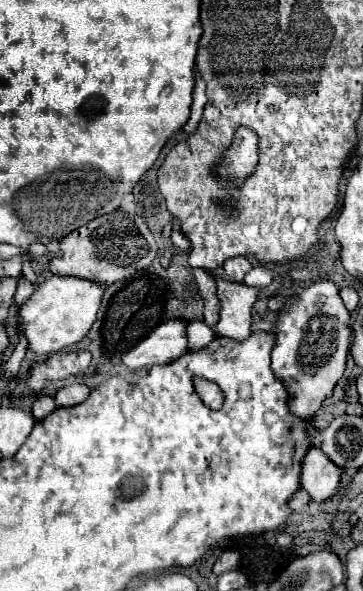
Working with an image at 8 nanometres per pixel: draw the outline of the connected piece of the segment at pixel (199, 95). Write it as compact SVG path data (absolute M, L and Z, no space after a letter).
M198 75L196 77L196 87L194 87L194 103L190 107L190 119L186 121L184 125L184 131L186 133L192 133L202 117L202 111L204 111L204 105L206 105L206 83L204 79Z

